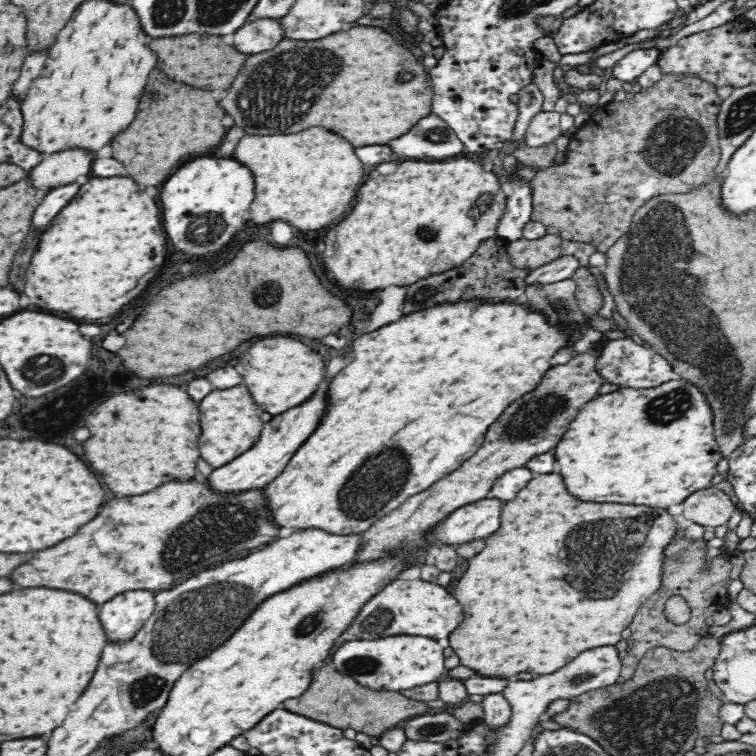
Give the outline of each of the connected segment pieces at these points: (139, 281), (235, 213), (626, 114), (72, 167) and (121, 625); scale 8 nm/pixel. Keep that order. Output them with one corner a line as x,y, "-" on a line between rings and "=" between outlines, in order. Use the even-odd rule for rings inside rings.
116,176
116,178
92,178
90,182
86,182
80,192
76,194
76,198
58,214
58,218
52,220
50,228
42,234
40,238
40,244
38,244
38,250
28,266
28,272
26,272
26,282
24,282
24,294
30,298
30,302
38,308
44,308
44,310
52,310
52,312
64,312
68,314
70,318
78,318
78,320
100,320
100,318
108,318
112,314
118,314
118,310
122,306
126,306
132,298
136,298
148,284
150,280
160,272
160,268
164,266
166,262
166,234
162,230
162,222
160,222
160,208
158,208
158,202
156,198
148,196
144,190
138,188
138,184
128,178
128,176
=
200,156
168,178
160,192
160,204
166,208
164,228
168,240
190,258
200,258
226,246
244,226
244,214
254,200
254,178
236,158
=
663,74
659,80
650,87
644,87
639,92
629,93
624,100
616,101
611,99
600,108
600,112
593,112
590,120
577,128
569,140
566,151
565,163
552,165
548,169
539,169
531,180
531,189
533,196
532,220
542,223
547,234
560,236
567,241
582,241
595,247
596,252
605,254
608,249
624,234
629,232
629,225
632,223
634,214
650,198
658,194
682,193
692,190
694,186
702,184
706,178
709,178
718,162
720,162
721,148
719,145
719,128
717,125
717,114
720,112
722,99
716,93
718,88
705,80
702,80
695,74
=
62,150
58,154
46,154
34,168
28,171
29,179
37,189
56,188
58,184
70,184
80,176
88,176
92,166
92,152
86,150
=
128,590
108,600
100,610
100,622
108,634
108,641
130,640
135,632
150,618
155,607
152,590

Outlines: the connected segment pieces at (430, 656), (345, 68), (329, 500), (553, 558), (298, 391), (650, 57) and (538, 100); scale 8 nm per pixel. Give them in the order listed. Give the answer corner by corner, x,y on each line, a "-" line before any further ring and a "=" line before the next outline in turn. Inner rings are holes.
392,635
391,637
345,642
334,654
334,668
352,677
373,692
399,692
416,686
439,682
446,667
439,641
420,635
=
358,26
316,42
285,38
276,48
249,56
228,88
228,96
220,102
246,134
294,134
310,126
324,126
332,132
342,132
352,146
388,144
431,113
435,94
428,81
429,69
408,48
398,44
392,34
380,28
=
468,298
458,304
442,304
416,314
402,316
398,322
386,324
380,330
362,334
358,340
354,340
352,344
354,360
332,380
328,388
330,408
324,420
320,422
316,432
304,442
304,446
300,446
300,450
292,456
284,474
280,474
276,480
272,480
266,486
271,518
278,526
290,531
300,528
319,528
332,534
358,534
367,531
377,520
398,508
408,497
426,490
428,486
439,482
453,470
458,470
465,460
476,454
484,442
486,431
500,418
503,410
515,400
536,390
544,375
552,368
550,364
552,356
568,345
576,325
566,321
569,311
566,303
557,302
548,309
553,311
554,319
550,315
543,314
542,310
533,310
527,306
527,303
498,300
498,304
482,304
480,298
=
556,471
550,474
534,475
533,480
530,480
530,483
522,488
512,500
503,502
500,530
489,536
485,540
485,547
469,560
468,570
458,580
458,586
454,590
454,598
464,606
464,622
450,634
450,646
460,656
460,664
480,672
482,676
490,676
490,678
514,679
514,676
520,672
549,675
586,650
616,644
622,640
620,637
622,630
630,627
634,622
635,614
643,602
661,587
663,560
665,559
663,552
677,535
678,529
680,529
678,522
666,508
646,505
624,506
624,504
608,506
608,504
596,504
596,502
594,504
576,502
576,498
572,498
572,494
568,494
564,477
560,478
560,474
556,474
=
278,336
254,342
236,364
236,370
242,374
254,402
264,412
270,412
274,416
306,402
316,392
318,384
324,378
324,360
306,344
=
656,47
632,50
613,66
613,76
622,80
626,88
629,88
644,70
659,62
662,52
663,49
=
531,82
528,86
524,86
520,92
517,93
518,100
518,118
514,125
514,134
511,141
519,141
525,136
527,127
534,117
534,114
542,111
544,96
541,90

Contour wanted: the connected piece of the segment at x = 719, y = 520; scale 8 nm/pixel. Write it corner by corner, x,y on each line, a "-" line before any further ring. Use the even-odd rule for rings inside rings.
717,487
692,493
682,502
683,515
700,526
722,526
734,512
736,502

